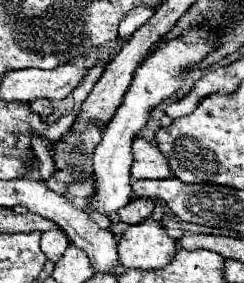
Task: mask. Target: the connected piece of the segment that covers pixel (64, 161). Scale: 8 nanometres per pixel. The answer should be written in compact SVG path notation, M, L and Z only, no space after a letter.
M95 124L83 134L67 134L53 146L53 160L57 172L47 180L47 188L65 196L67 186L73 182L85 182L93 174L93 152L101 142L101 130Z

